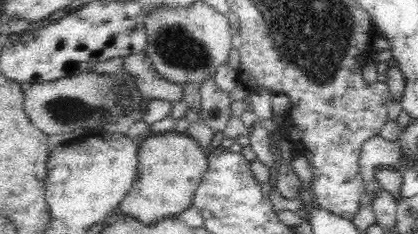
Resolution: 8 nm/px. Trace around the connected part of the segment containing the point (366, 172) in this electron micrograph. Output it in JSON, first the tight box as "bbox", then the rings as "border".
{"bbox":[359,134,401,197],"border":[[[378,134],[363,143],[359,158],[360,173],[363,176],[364,190],[370,196],[373,197],[373,194],[379,192],[379,188],[381,188],[377,178],[375,178],[375,166],[393,167],[399,158],[401,158],[401,148]]]}

